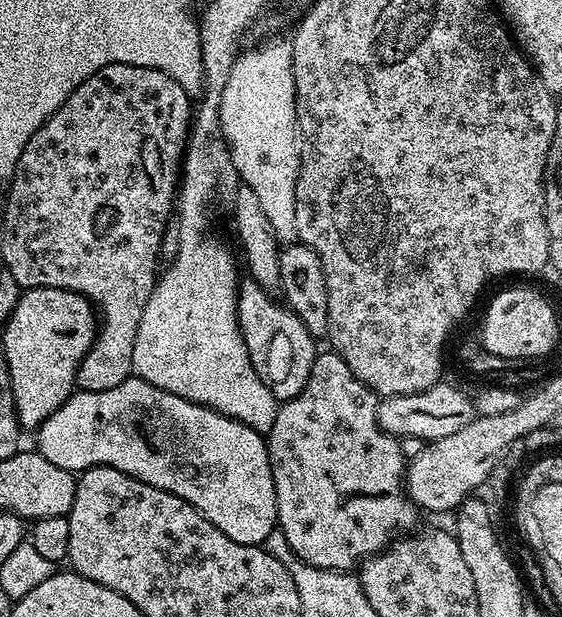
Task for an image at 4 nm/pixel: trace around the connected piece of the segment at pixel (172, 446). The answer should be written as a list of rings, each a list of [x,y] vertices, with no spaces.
[[[135,376],[128,378],[118,388],[106,392],[76,390],[35,431],[35,449],[50,464],[73,472],[83,472],[95,466],[118,468],[154,488],[162,488],[189,502],[206,516],[230,540],[243,546],[264,543],[272,530],[277,529],[276,493],[274,476],[270,468],[268,443],[265,435],[242,424],[237,418],[228,418],[209,406],[174,396],[162,388],[154,388],[146,380]]]

